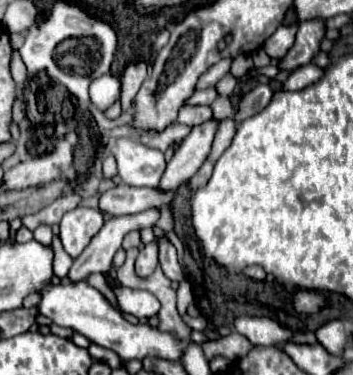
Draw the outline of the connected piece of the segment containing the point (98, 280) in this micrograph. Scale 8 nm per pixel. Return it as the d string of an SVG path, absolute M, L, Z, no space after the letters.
M93 273L93 277L89 277L89 285L93 285L101 295L107 295L111 305L117 305L117 299L113 297L113 289L107 285L103 273Z

